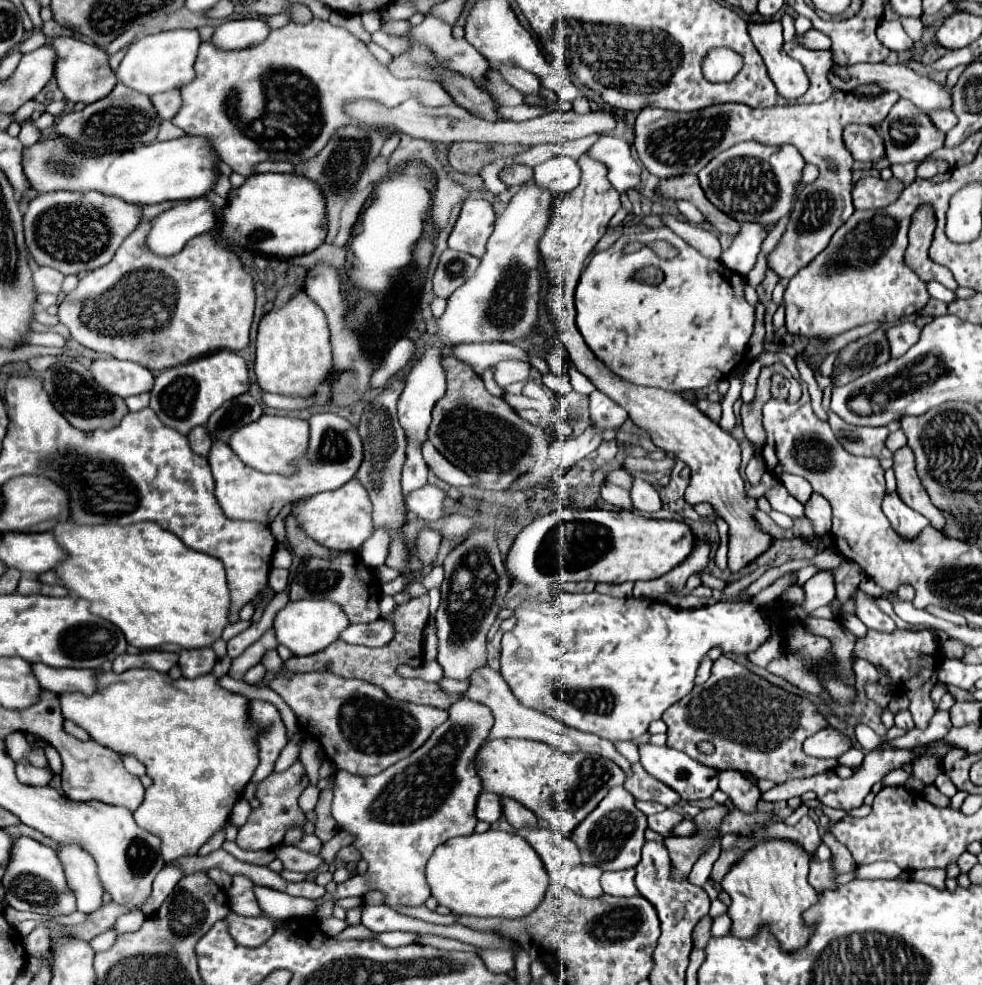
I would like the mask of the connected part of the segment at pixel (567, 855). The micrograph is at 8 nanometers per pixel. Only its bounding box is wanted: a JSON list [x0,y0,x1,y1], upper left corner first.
[517,828,581,882]

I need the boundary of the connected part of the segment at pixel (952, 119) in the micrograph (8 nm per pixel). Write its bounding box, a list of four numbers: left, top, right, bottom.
[927,110,957,132]

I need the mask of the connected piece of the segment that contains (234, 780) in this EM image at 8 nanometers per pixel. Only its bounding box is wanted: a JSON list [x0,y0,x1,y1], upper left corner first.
[59,668,259,862]

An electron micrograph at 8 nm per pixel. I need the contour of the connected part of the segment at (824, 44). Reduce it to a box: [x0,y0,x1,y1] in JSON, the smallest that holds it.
[794,30,829,48]

